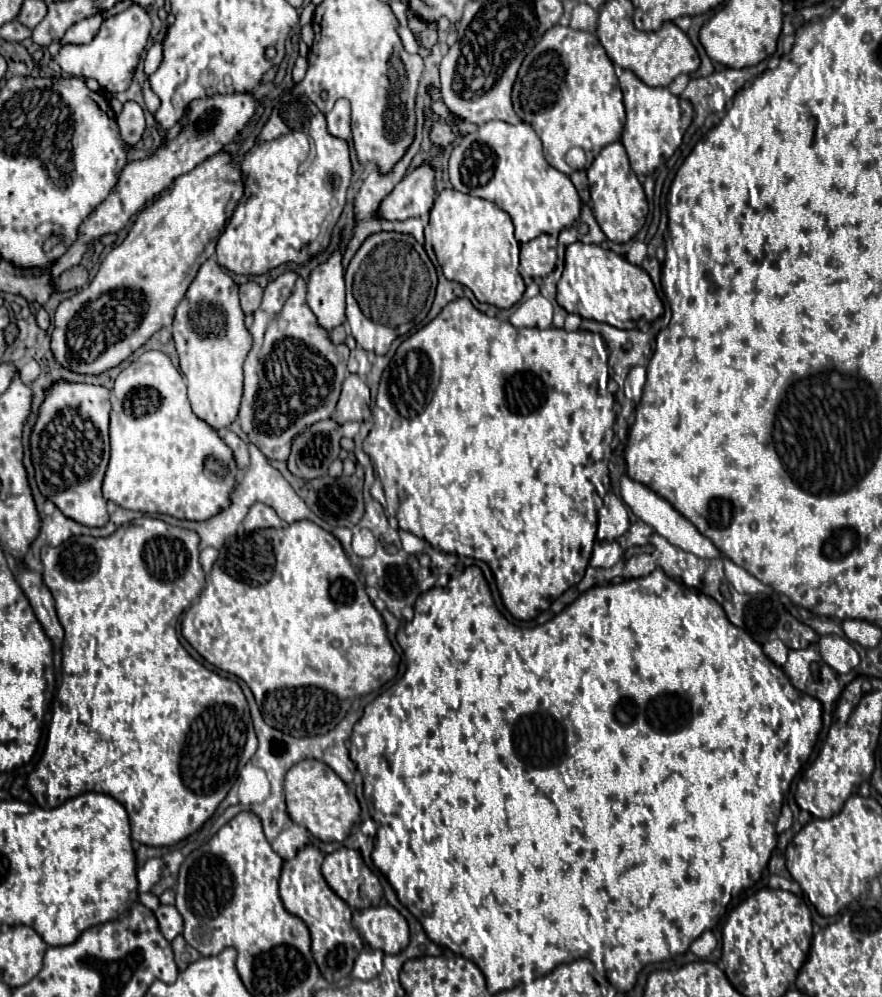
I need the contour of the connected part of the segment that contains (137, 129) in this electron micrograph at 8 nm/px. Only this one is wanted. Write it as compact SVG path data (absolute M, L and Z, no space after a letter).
M127 101L123 105L123 111L117 115L117 125L119 125L119 131L121 131L123 143L129 145L129 147L135 147L137 141L141 141L143 131L145 131L143 109L137 103Z

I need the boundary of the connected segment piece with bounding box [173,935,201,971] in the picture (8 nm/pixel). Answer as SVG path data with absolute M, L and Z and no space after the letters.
M181 935L177 939L173 939L173 953L175 953L175 963L177 963L179 971L185 971L185 967L189 963L193 963L201 957L191 945L187 945L187 941Z

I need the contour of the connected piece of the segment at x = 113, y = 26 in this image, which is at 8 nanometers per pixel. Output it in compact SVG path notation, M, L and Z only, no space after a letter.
M131 5L119 15L113 15L101 23L99 33L93 37L91 43L85 45L63 45L59 53L55 55L55 61L59 67L73 75L73 77L83 77L83 79L95 79L99 81L101 89L107 93L119 93L125 91L131 83L133 71L139 63L139 55L143 53L147 39L151 31L151 19L147 11L139 5Z

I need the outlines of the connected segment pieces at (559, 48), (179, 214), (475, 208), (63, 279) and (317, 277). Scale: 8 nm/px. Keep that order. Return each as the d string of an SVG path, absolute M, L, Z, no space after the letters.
M561 25L551 27L523 59L523 65L513 85L513 109L519 119L529 123L541 137L547 163L565 175L573 173L573 169L565 163L565 153L571 147L581 147L585 153L591 153L595 157L605 145L621 139L621 131L625 125L621 87L613 69L613 61L607 57L599 39L593 33L575 31Z
M227 151L207 157L193 171L179 175L171 183L171 187L161 193L161 197L157 197L137 215L123 243L115 245L103 259L95 279L73 297L61 301L55 313L51 337L51 349L55 359L63 367L77 373L103 373L127 359L153 333L157 333L165 325L171 325L175 317L175 307L183 299L199 267L215 253L215 241L219 239L221 229L231 219L239 199L243 197L243 189L245 179L241 179L241 167Z
M445 189L435 199L424 237L424 246L430 245L435 251L443 275L449 281L469 287L479 303L509 309L523 297L525 283L518 269L520 245L514 238L514 226L509 215L495 203L455 189Z
M75 265L71 269L67 269L65 273L59 275L57 279L57 289L63 291L71 291L71 289L79 289L87 283L87 269L83 265Z
M333 253L327 263L319 265L309 281L307 281L307 305L317 315L317 325L325 327L325 331L333 331L335 327L345 323L345 283L343 283L343 267L341 267L341 255Z

